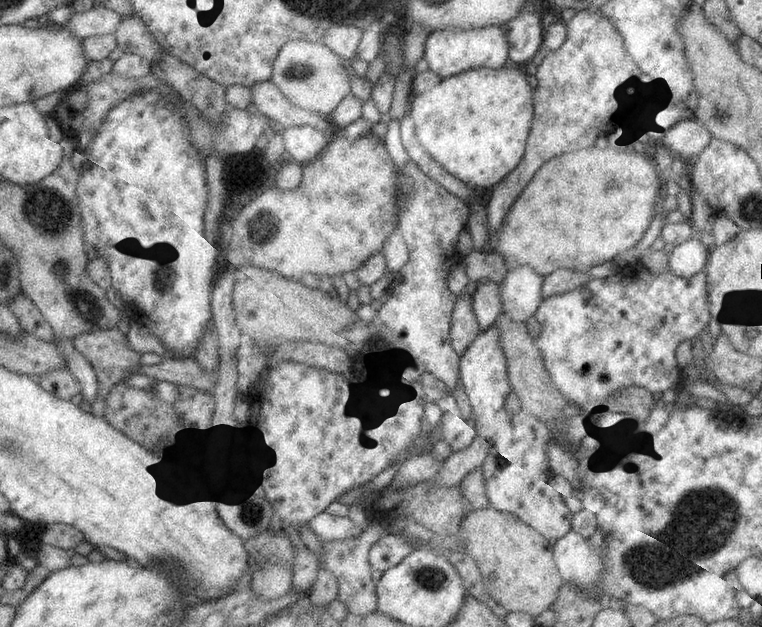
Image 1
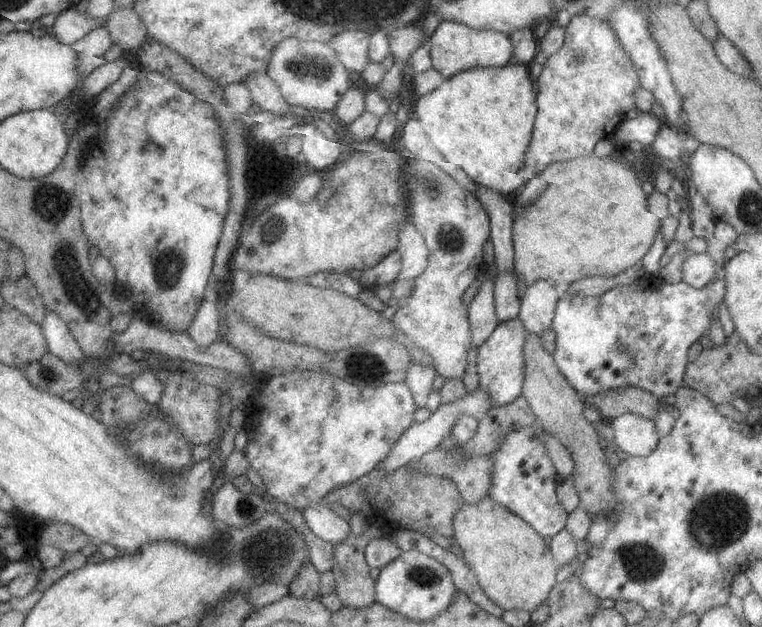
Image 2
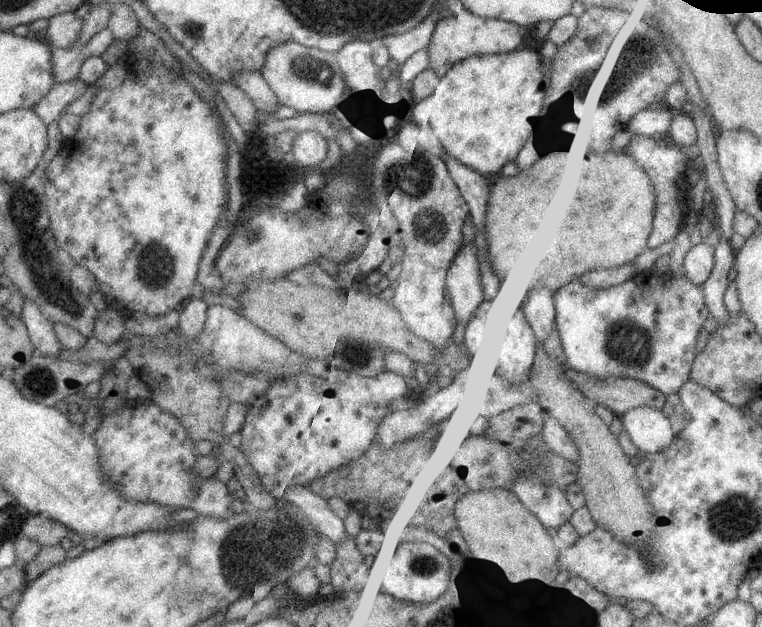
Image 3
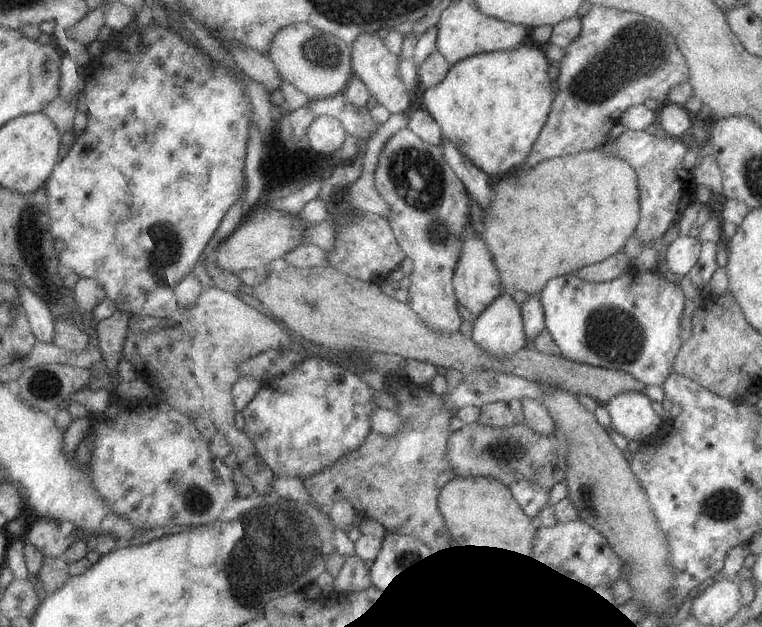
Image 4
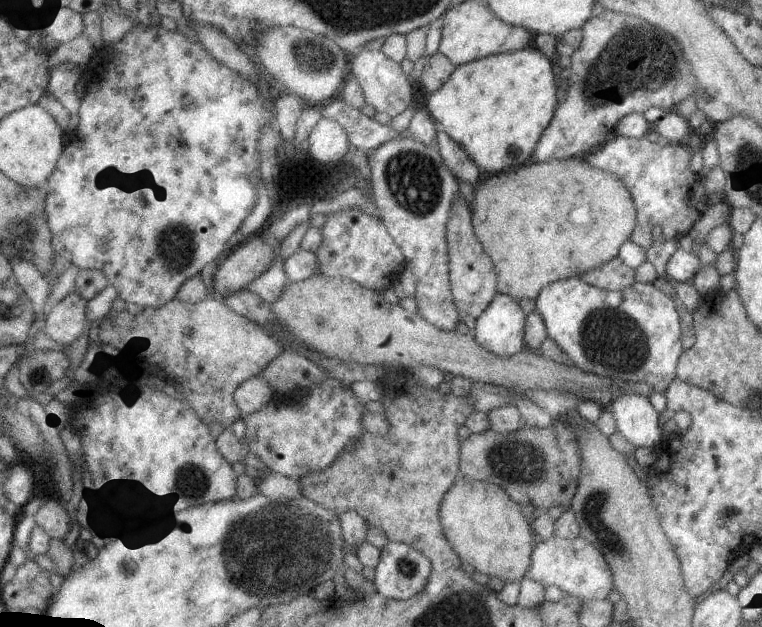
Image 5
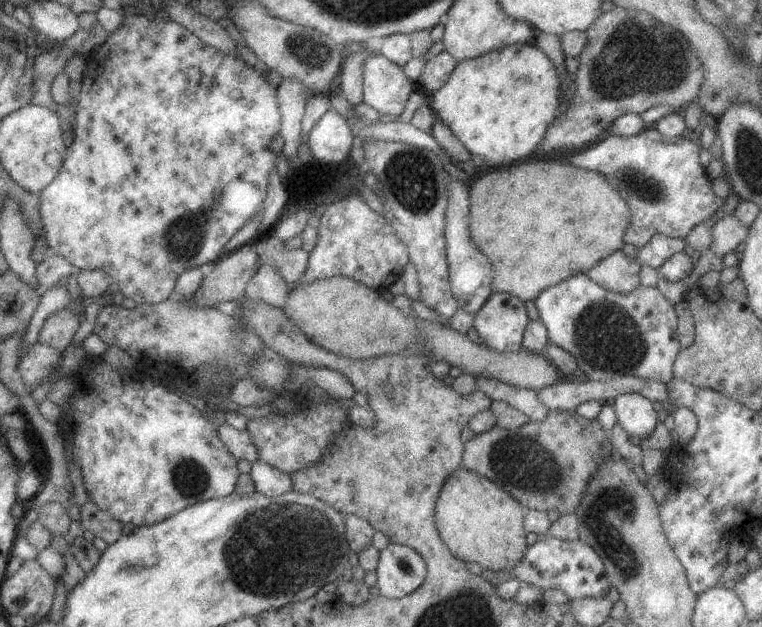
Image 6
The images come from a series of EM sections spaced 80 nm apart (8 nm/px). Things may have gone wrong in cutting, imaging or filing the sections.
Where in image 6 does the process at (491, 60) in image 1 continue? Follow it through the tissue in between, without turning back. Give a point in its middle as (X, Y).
(475, 24)

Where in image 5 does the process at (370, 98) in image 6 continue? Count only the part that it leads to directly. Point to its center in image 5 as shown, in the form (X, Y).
(387, 89)

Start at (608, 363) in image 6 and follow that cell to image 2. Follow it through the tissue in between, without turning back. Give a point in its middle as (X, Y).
(638, 335)

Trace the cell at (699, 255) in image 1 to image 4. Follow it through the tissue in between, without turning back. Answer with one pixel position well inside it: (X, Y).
(682, 254)

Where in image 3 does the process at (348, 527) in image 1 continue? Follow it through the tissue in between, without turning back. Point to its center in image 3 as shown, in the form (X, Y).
(316, 508)

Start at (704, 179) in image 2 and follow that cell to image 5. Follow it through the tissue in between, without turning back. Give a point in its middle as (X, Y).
(746, 156)

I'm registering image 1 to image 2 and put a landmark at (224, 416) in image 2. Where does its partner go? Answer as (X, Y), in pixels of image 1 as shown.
(227, 416)

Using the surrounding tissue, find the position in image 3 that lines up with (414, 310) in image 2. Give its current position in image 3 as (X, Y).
(399, 299)

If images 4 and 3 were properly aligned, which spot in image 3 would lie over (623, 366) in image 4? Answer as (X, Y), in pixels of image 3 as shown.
(637, 372)

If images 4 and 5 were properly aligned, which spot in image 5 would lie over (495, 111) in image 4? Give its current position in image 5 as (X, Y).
(495, 116)

